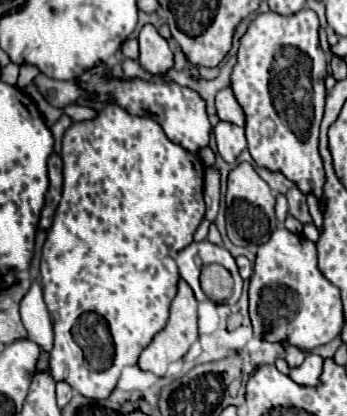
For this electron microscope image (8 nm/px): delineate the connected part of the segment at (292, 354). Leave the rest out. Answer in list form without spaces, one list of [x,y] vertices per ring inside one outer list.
[[[283,342],[283,346],[285,346],[285,350],[287,350],[287,364],[289,364],[289,368],[297,368],[297,366],[301,366],[303,364],[303,360],[305,360],[305,354],[299,350],[299,348],[295,348],[295,346],[291,346],[291,344],[287,344],[287,342]]]

